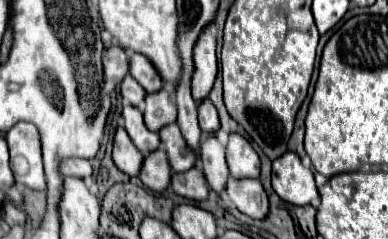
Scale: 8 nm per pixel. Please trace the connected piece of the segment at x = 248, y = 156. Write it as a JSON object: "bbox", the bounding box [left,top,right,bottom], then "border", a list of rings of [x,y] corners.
{"bbox":[227,133,261,179],"border":[[[237,133],[229,135],[227,165],[233,179],[259,179],[261,161],[251,143]]]}

